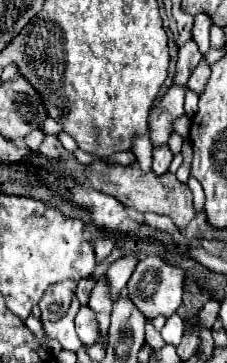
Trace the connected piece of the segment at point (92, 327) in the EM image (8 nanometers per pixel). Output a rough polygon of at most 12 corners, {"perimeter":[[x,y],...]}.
{"perimeter":[[83,306],[75,330],[83,346],[99,340],[95,312]]}

